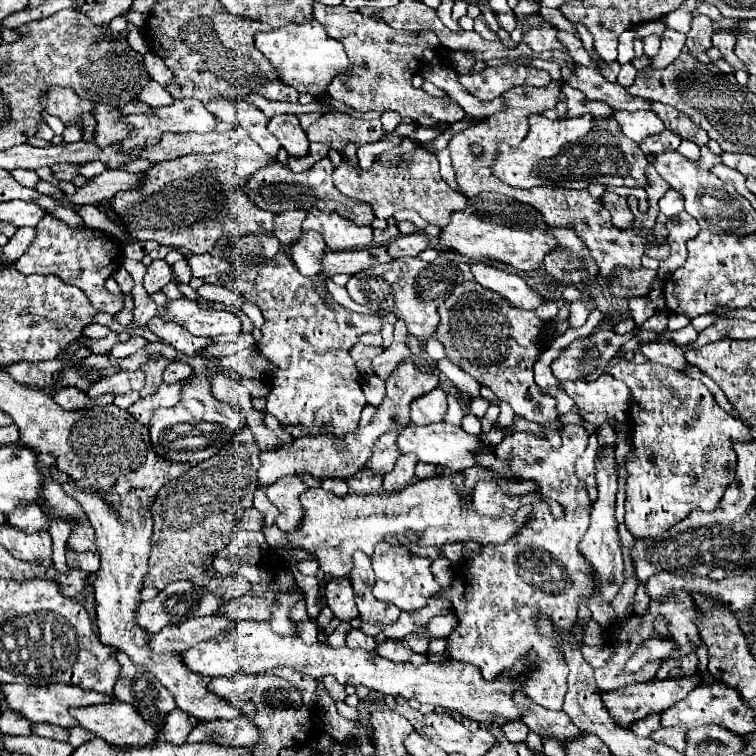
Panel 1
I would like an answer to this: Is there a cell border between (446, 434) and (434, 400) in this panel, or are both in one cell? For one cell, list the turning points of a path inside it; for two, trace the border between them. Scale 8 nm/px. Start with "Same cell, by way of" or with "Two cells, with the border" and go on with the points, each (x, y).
Two cells, with the border (410, 422), (413, 422), (415, 425), (418, 426), (425, 426), (444, 421)

